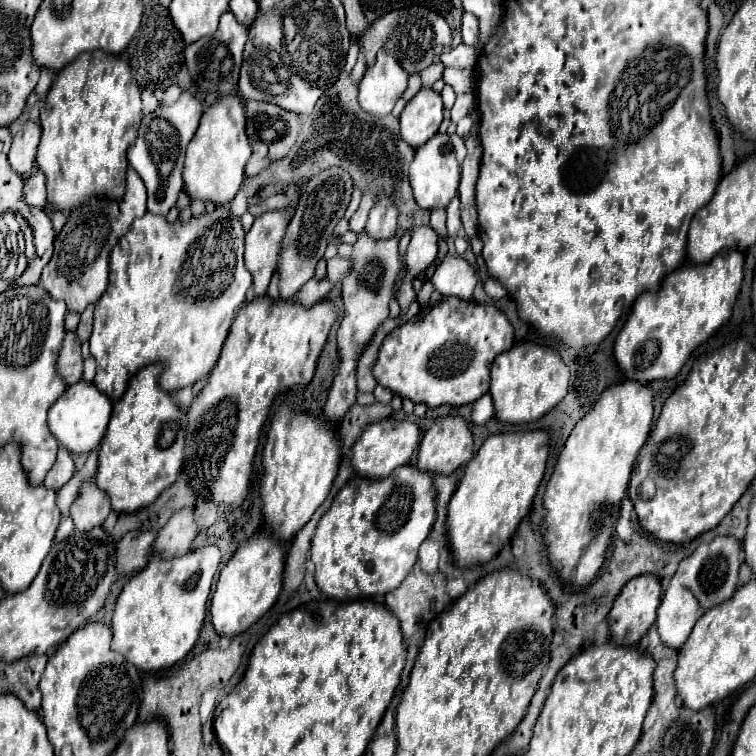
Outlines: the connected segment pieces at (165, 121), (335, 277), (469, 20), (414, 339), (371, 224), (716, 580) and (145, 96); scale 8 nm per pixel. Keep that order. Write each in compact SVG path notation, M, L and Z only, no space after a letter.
M182 92L176 104L158 108L152 116L146 116L138 130L138 140L128 150L128 162L142 176L148 188L148 212L166 216L176 204L178 192L182 190L182 168L186 146L192 140L202 116L202 104L190 92Z
M334 256L332 260L328 260L328 280L330 280L330 284L342 282L342 278L346 276L346 272L350 272L350 268L352 268L350 258Z
M464 12L462 18L462 42L468 46L474 46L476 54L480 56L480 42L478 42L478 34L480 34L480 26L478 26L478 18L472 12Z
M442 298L440 304L428 312L418 312L382 340L372 376L378 384L414 404L424 402L430 408L442 404L464 406L488 392L494 358L512 346L514 328L494 304Z
M380 198L380 202L370 210L370 218L366 224L366 232L368 236L374 240L386 240L392 238L396 232L396 224L398 222L398 208L394 208L394 204L390 200Z
M718 536L712 542L704 542L688 558L680 562L658 608L656 626L660 640L666 646L678 650L690 636L690 630L696 624L696 620L704 616L710 608L722 604L734 594L740 564L742 564L742 548L738 540L732 536Z
M149 88L142 89L141 97L143 104L142 112L144 112L144 114L150 114L150 112L154 112L154 110L158 108L158 100L156 100L154 92Z

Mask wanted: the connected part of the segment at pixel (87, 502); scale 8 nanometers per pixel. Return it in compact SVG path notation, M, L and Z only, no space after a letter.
M90 480L82 486L78 500L72 504L70 516L76 530L92 530L104 524L110 510L112 508L108 504L108 496L104 496L104 492L100 492L100 488L94 484L94 480Z

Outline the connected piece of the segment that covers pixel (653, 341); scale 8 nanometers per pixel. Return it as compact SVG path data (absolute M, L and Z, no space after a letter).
M740 250L720 252L708 264L676 268L664 278L660 292L644 292L614 342L614 358L624 376L642 384L674 378L690 354L732 316L744 278L742 266L744 254Z

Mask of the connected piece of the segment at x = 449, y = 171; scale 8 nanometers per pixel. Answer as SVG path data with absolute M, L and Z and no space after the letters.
M436 134L424 146L416 148L416 156L410 164L410 184L414 188L416 204L420 208L426 208L426 210L446 208L448 202L458 194L460 176L462 176L460 164L456 160L456 154L454 154L448 134Z

